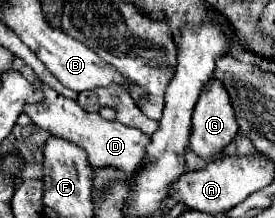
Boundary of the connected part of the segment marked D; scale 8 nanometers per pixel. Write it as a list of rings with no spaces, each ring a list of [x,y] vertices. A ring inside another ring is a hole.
[[[43,85],[43,93],[45,97],[39,105],[27,105],[25,109],[25,113],[37,127],[55,133],[57,137],[67,137],[67,141],[75,141],[75,145],[81,145],[87,151],[93,167],[113,167],[127,173],[129,177],[133,177],[143,167],[147,157],[145,149],[151,143],[151,139],[143,131],[119,121],[107,121],[99,113],[89,113],[81,109],[77,101],[55,93],[55,89],[51,89],[49,85]]]

